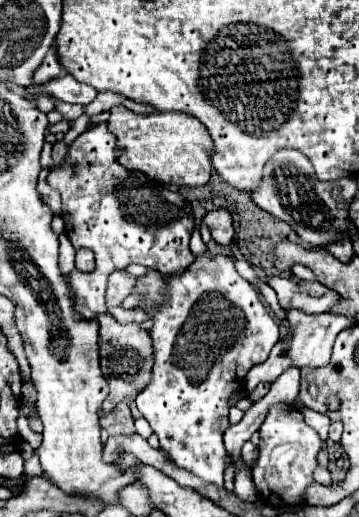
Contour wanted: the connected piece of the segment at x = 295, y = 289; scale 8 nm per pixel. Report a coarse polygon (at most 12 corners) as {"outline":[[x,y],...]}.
{"outline":[[270,277],[284,309],[326,313],[340,297],[318,281]]}

